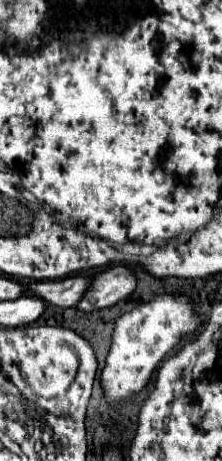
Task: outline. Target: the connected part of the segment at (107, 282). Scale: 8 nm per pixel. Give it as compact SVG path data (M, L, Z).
M114 265L110 269L98 271L94 275L88 291L78 301L76 309L84 311L84 313L90 313L90 311L96 311L96 309L116 305L118 301L126 299L134 289L136 289L134 275L126 267Z

